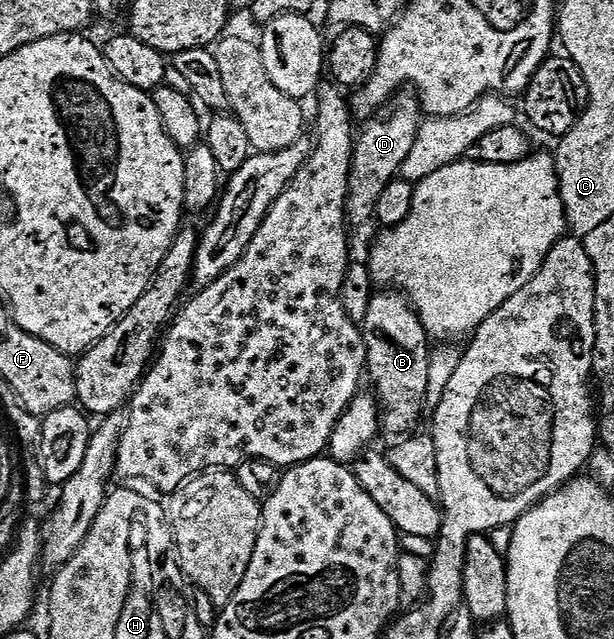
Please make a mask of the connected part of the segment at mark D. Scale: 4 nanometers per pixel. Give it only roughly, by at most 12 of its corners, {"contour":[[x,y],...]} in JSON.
{"contour":[[411,90],[359,128],[346,219],[372,223],[422,122]]}

